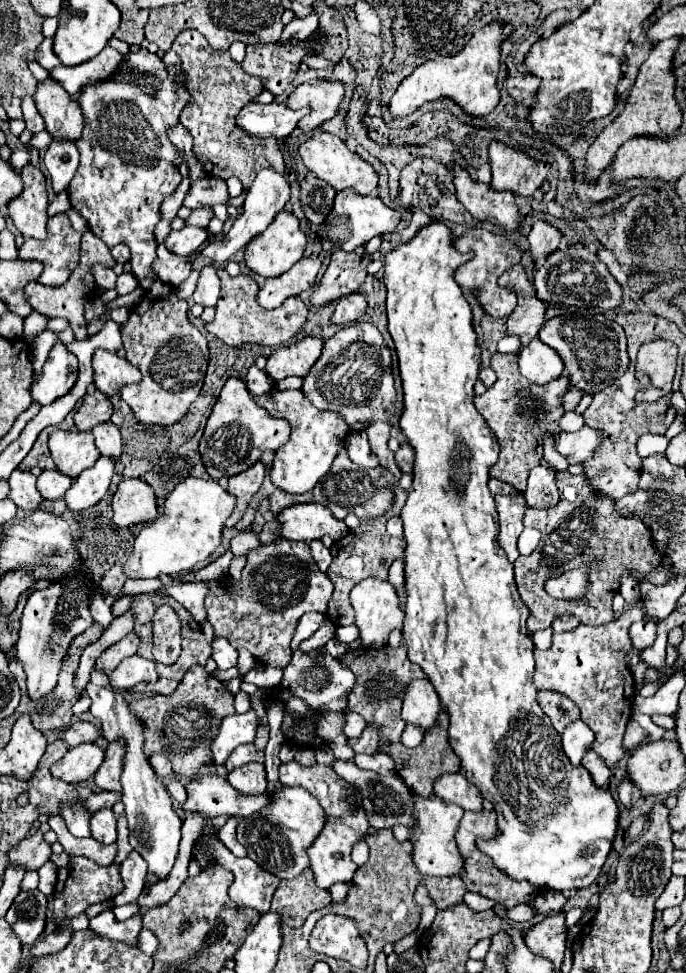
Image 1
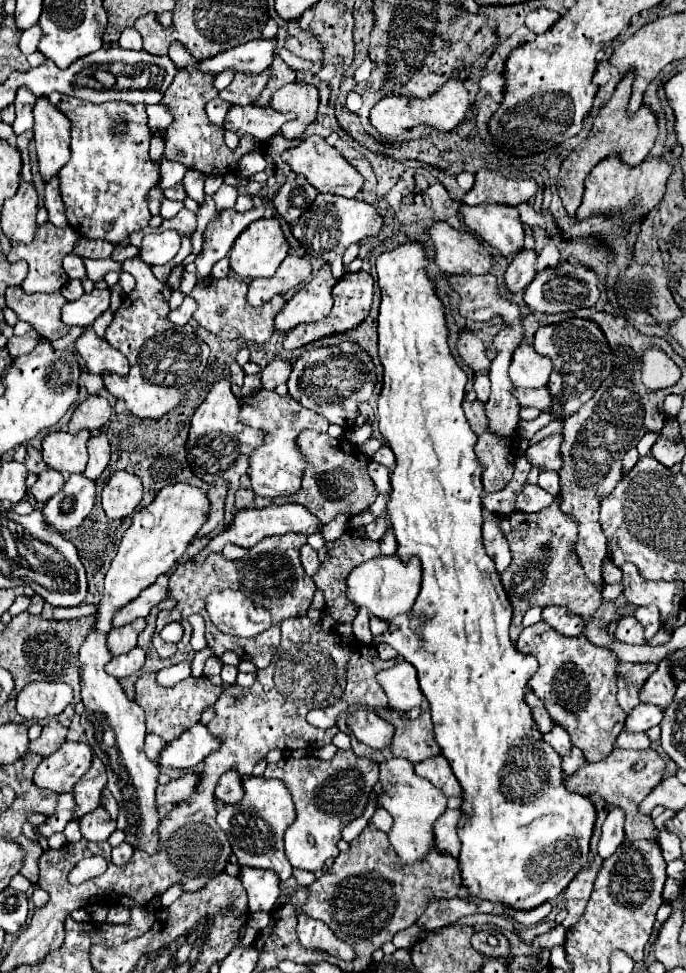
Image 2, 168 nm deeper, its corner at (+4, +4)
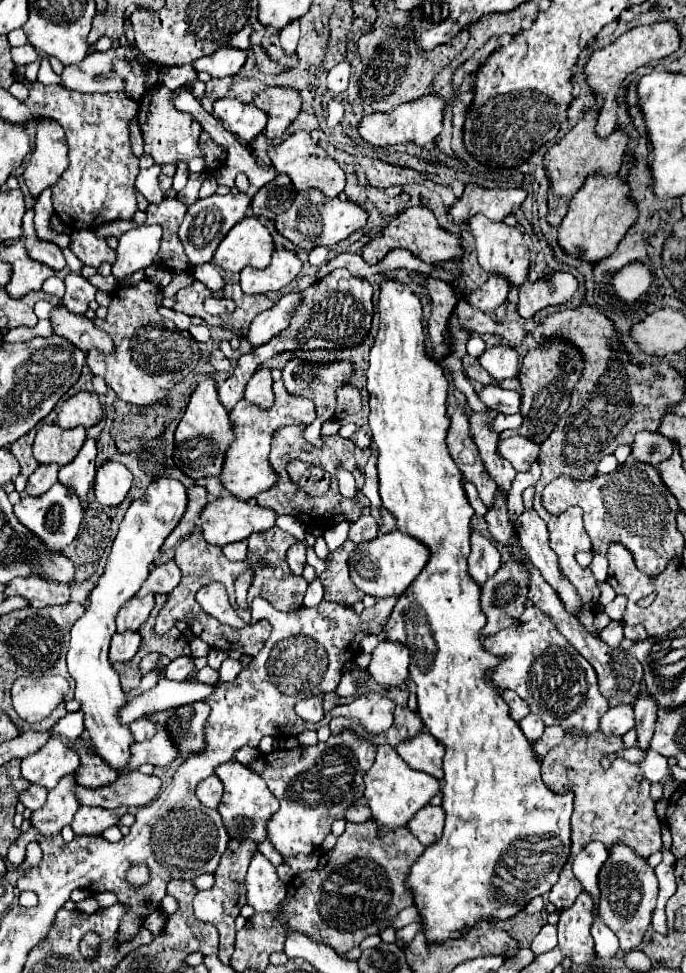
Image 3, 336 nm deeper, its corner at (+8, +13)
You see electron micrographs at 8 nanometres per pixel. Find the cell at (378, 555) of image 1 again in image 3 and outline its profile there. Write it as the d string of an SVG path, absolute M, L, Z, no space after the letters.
M345 541L337 551L333 551L327 559L327 569L319 575L323 589L325 589L325 601L339 603L339 605L353 605L363 599L363 591L357 589L349 577L347 557L353 551L353 543Z

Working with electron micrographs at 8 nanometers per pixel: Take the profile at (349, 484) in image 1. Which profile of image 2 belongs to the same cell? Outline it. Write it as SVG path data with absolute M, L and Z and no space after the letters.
M301 432L301 452L307 456L307 470L303 476L303 486L299 492L285 498L255 498L255 506L263 508L269 504L297 502L307 506L323 524L331 522L337 514L347 514L349 518L365 512L377 496L373 480L367 474L367 456L351 444L343 444L345 438L331 438L329 434L319 432Z

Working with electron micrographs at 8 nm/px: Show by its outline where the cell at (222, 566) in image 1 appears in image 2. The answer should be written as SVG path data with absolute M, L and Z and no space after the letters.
M273 504L273 506L267 506L267 508L251 508L251 510L239 510L235 514L235 520L233 520L233 526L221 534L217 534L209 544L207 548L203 550L201 558L207 556L207 554L213 554L213 552L221 552L223 546L227 542L235 542L239 546L245 546L245 548L251 548L255 546L257 542L261 542L263 538L267 536L275 536L275 534L287 534L287 532L295 532L295 534L313 534L317 530L321 530L323 524L317 520L317 516L313 516L309 512L309 508L301 506L301 504Z

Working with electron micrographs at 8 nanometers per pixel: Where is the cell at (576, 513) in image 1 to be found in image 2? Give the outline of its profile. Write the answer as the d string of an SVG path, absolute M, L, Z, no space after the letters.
M555 498L549 508L543 508L537 514L525 514L525 512L513 512L509 522L513 528L513 534L507 534L509 548L513 546L513 562L509 568L501 574L501 582L505 590L509 592L509 600L513 604L513 620L511 620L511 640L517 642L523 624L523 614L533 606L565 606L573 614L589 620L593 614L601 608L603 596L601 586L595 586L587 576L573 554L573 544L577 542L577 520L573 520L571 514L565 514L561 510L561 500Z

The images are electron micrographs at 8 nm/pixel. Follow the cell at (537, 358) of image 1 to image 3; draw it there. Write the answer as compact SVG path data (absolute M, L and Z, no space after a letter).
M499 345L499 347L487 347L479 357L479 365L491 375L495 381L511 379L519 371L519 355L513 347Z

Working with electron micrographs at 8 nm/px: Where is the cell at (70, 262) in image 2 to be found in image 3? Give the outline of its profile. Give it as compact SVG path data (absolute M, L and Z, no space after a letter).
M29 209L23 217L23 241L25 241L25 249L27 249L27 255L33 259L33 261L39 261L39 263L46 264L54 270L61 270L66 266L65 257L61 253L61 249L55 245L55 243L47 243L47 241L37 241L35 237L35 229L31 227L31 221L33 221L33 209Z

